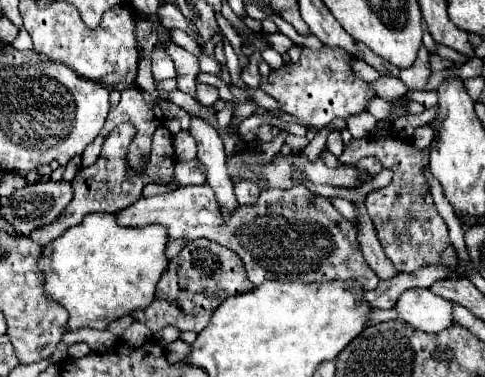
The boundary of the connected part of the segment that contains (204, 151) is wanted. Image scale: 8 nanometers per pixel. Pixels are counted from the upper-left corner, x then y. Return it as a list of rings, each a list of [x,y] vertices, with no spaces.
[[[192,116],[190,134],[198,142],[198,160],[206,166],[206,176],[208,176],[206,184],[214,190],[222,216],[228,218],[240,204],[234,196],[222,140],[220,140],[218,132],[206,120],[196,118],[196,116]]]

